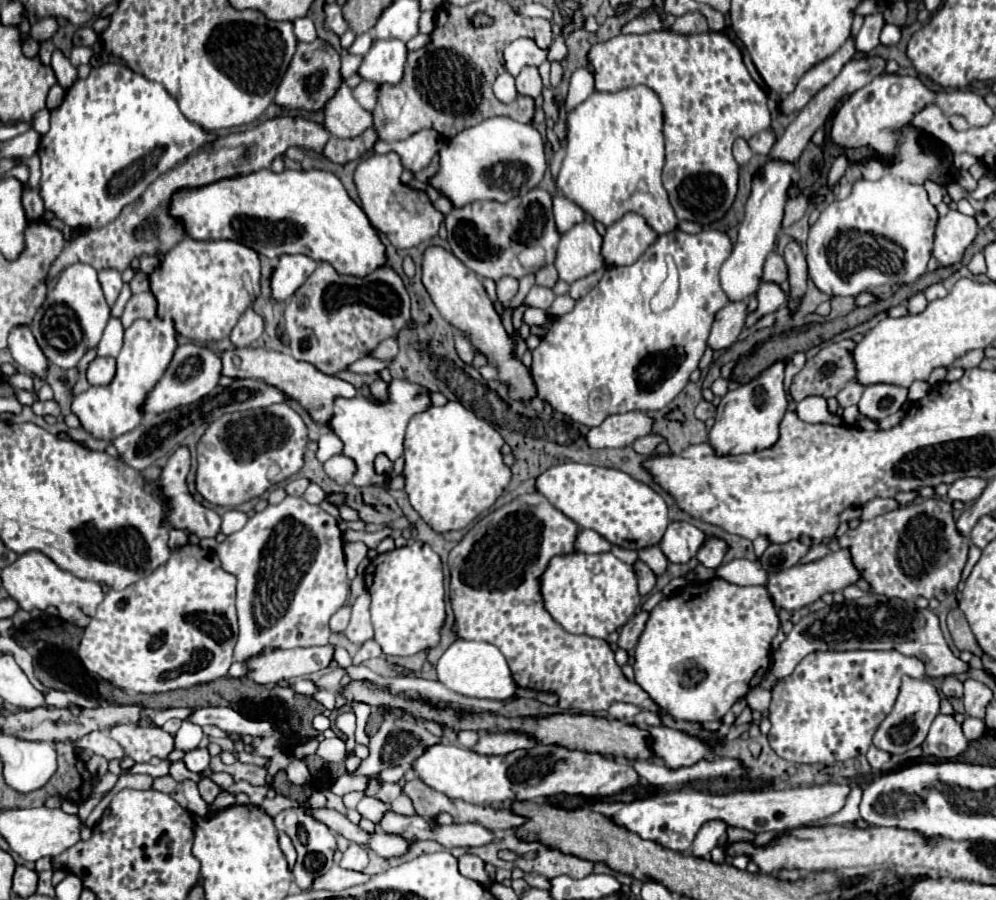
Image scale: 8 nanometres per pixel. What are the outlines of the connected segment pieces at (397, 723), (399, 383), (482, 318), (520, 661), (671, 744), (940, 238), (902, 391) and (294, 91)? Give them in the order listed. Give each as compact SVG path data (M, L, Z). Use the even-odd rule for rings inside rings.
M385 716L379 732L369 742L369 756L359 764L359 768L355 772L351 772L351 776L371 776L387 766L411 766L413 760L419 758L427 746L437 744L437 742L441 742L441 738L433 736L427 728L419 726L411 718Z
M391 380L389 384L389 402L383 404L379 400L357 396L351 400L339 398L335 402L335 418L331 420L329 428L335 430L335 434L343 440L345 450L343 454L353 458L357 464L357 472L353 476L353 484L357 488L361 486L371 486L371 484L383 484L387 476L379 476L373 470L373 460L377 454L387 454L391 460L397 460L403 456L403 438L405 438L405 428L407 422L411 420L413 414L423 412L429 408L429 390L417 384L411 384L407 380Z
M429 246L425 250L421 268L423 268L423 286L427 288L431 300L435 302L441 316L449 324L453 324L457 330L461 330L465 336L469 336L473 346L479 352L483 352L491 360L491 364L497 366L501 382L509 384L509 396L521 398L521 400L535 396L535 386L527 374L527 368L511 356L513 342L507 336L507 332L501 324L501 316L493 308L493 302L487 298L487 292L479 280L479 276L475 276L475 272L471 272L461 260L457 260L457 256L453 252L445 250L441 246Z
M525 494L479 520L451 550L451 602L455 632L463 640L495 644L509 662L515 682L537 692L555 692L561 710L597 714L613 702L629 702L661 712L649 696L629 682L605 640L565 632L543 608L539 576L557 554L571 554L579 526L539 494Z
M657 726L657 728L649 728L651 732L651 750L655 754L655 758L663 760L667 766L671 768L679 768L679 766L691 766L697 760L713 760L715 756L695 738L667 728L667 726Z
M949 210L947 216L937 221L933 255L942 266L961 260L965 248L977 236L977 222L973 216L965 216L959 210Z
M871 384L859 400L859 412L871 420L883 420L901 410L907 400L907 388L895 384Z
M315 40L311 44L299 42L297 52L277 88L277 96L275 102L283 108L289 110L305 110L305 112L317 112L323 110L325 102L337 92L339 82L341 82L341 72L339 72L341 60L339 54L333 50L333 46L329 46L323 40Z

